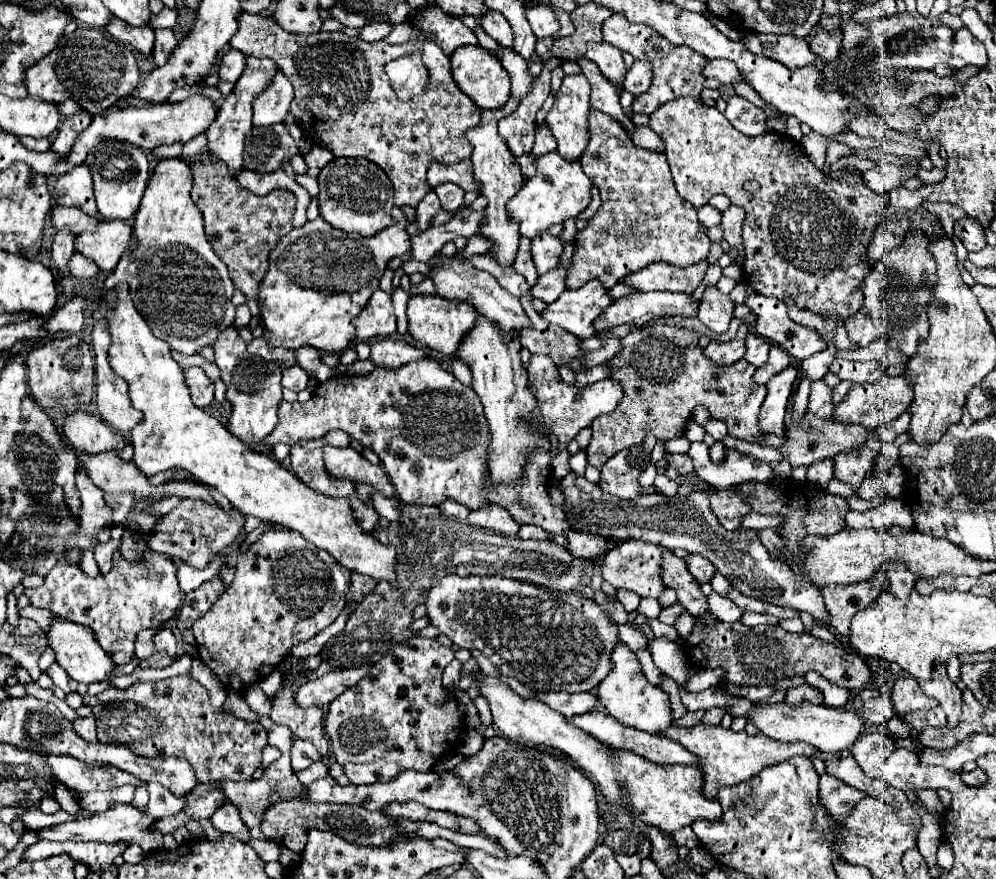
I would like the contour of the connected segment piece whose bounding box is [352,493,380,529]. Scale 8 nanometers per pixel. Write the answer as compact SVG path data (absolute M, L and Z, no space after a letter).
M354 493L352 505L354 505L354 509L358 509L358 521L362 521L362 525L366 525L366 529L376 529L376 527L378 527L380 515L374 511L374 507L372 507L370 501L368 501L368 503L362 503L362 501L358 499L358 495Z

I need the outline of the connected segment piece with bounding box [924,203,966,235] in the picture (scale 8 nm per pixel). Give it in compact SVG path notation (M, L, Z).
M924 203L924 209L936 215L936 219L940 221L942 229L946 231L946 235L952 235L954 223L958 219L966 217L966 213L962 213L962 209L958 209L954 205L946 205L946 203Z

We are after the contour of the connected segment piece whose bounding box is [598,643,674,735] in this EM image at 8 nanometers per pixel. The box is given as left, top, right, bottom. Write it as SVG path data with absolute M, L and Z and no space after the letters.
M618 643L618 649L614 649L612 653L612 661L614 669L606 675L602 685L598 685L598 699L602 707L622 725L642 729L652 735L660 735L662 731L666 731L674 723L668 693L646 681L636 655L624 643Z

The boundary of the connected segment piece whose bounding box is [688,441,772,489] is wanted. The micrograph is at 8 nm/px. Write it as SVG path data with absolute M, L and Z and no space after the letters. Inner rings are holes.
M701 442L690 444L688 457L694 463L694 471L702 481L716 489L726 489L726 485L738 485L738 481L770 481L772 467L756 457L742 455L738 451L726 451L726 463L714 465L710 461L709 447Z

